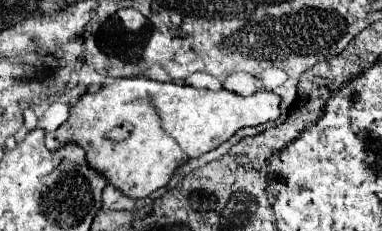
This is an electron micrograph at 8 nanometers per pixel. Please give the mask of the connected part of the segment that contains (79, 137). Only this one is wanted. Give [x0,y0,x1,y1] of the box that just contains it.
[46,77,280,199]

